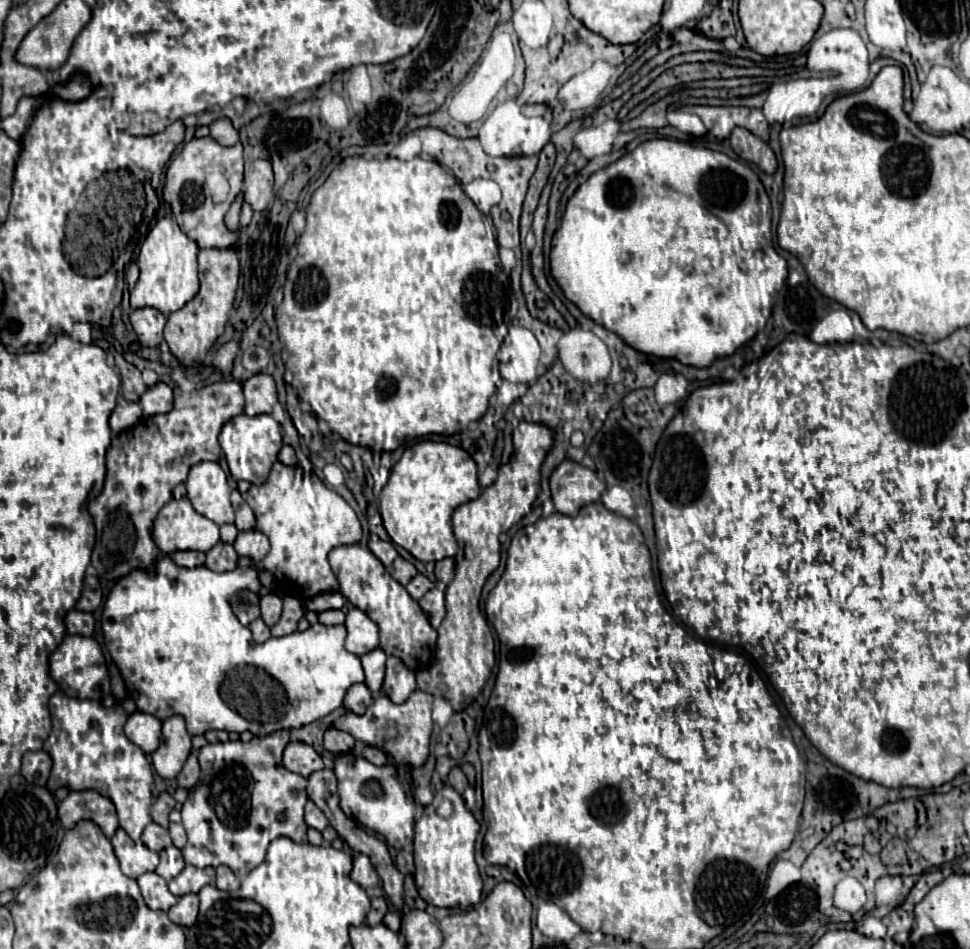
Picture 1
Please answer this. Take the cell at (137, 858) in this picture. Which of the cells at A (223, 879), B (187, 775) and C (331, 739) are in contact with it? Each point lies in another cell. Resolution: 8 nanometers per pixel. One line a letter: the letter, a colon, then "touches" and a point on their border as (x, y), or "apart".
A: apart
B: apart
C: apart

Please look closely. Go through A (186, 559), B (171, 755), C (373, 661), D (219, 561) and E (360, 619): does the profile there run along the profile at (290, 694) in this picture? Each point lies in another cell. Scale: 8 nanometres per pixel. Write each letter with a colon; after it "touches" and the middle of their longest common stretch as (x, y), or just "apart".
A: touches (183, 566)
B: touches (184, 722)
C: touches (362, 668)
D: touches (219, 571)
E: touches (345, 646)

